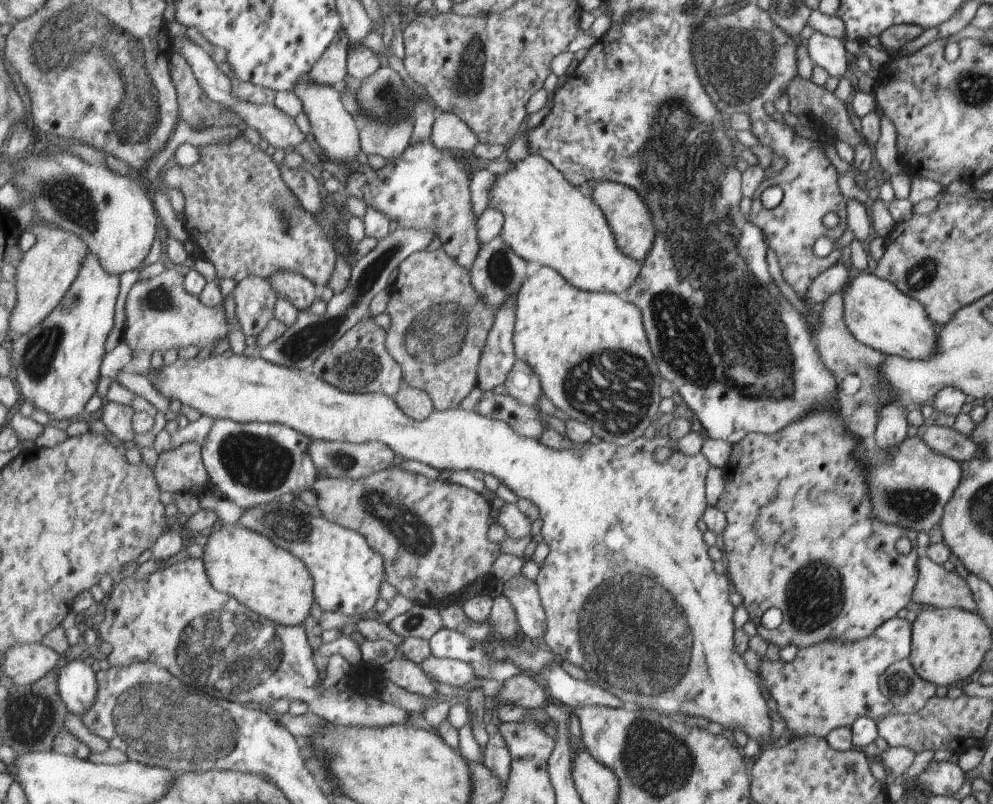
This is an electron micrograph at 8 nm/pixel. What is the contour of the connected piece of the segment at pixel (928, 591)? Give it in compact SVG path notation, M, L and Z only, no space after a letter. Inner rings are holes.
M922 554L918 560L919 574L911 600L938 609L956 608L976 612L976 602L971 598L967 584L955 572L941 570L941 565L931 562Z

